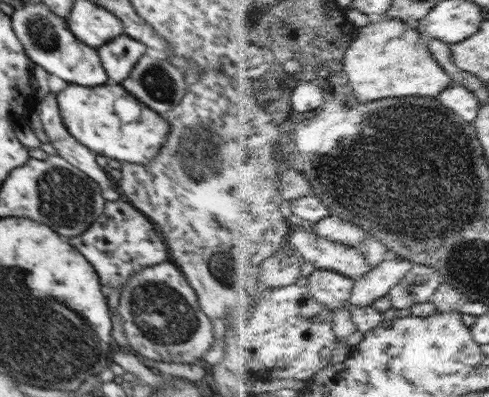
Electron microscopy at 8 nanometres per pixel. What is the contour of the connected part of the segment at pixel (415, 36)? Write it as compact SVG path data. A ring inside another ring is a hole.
M397 17L372 19L369 25L363 27L347 53L345 72L351 77L355 91L359 93L363 103L385 97L407 97L407 95L433 95L439 98L454 85L453 77L441 67L441 63L433 57L431 47L424 42L423 33L418 29L411 29L405 20Z

